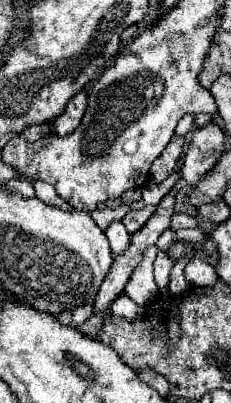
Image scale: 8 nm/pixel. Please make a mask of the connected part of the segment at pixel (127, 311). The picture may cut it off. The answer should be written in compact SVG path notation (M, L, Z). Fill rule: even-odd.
M122 293L122 295L112 303L110 311L112 311L112 315L120 315L120 317L124 317L124 319L128 319L128 321L136 321L136 319L140 319L140 317L144 315L146 309L140 307L140 305L136 305L126 293Z

